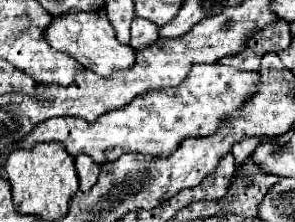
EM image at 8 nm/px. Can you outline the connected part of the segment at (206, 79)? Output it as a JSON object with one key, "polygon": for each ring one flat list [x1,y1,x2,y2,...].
{"polygon":[[221,63,215,65,193,65,189,71,187,79,173,87,173,89,163,89,157,93,147,93,137,97,137,101,131,101,125,109,115,109,111,113,105,113,105,117,99,117,95,123,87,123,85,119,75,119,75,117,55,117,47,119,41,125,37,125,29,137,21,141,21,147,35,147,35,143,47,143,47,141,59,141,65,145,67,153,71,157,75,155,89,155,97,165,117,161,123,153,143,153,151,157,167,157,179,149,179,145,187,137,207,137,213,135,221,123,229,119,231,113,243,109,257,93,257,83,259,75,251,71,239,71,235,67,227,67]]}

